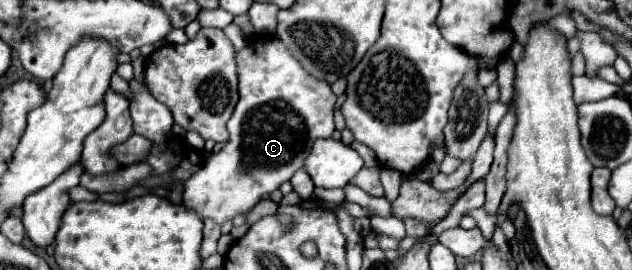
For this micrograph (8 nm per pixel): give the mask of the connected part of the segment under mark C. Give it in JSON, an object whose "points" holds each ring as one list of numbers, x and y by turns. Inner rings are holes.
{"points":[[255,38,247,48,249,56,243,58,237,52,239,68,239,102,233,116,227,122,229,140,227,144,209,156,205,166,191,180,185,182,183,206,197,212,203,220,213,220,219,226,235,216,245,216,263,196,269,196,283,182,303,168,303,162,317,138,329,138,335,132,333,124,333,104,337,96,331,92,327,82,321,82,307,74,301,64,289,54,279,38]]}

